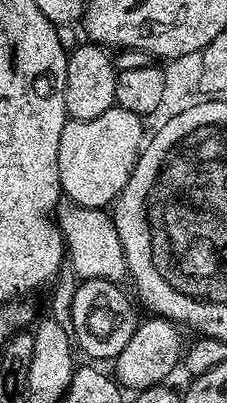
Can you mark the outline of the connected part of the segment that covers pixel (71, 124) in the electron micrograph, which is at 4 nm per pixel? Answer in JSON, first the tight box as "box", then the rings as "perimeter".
{"box":[58,105,145,210],"perimeter":[[[117,105],[102,112],[102,116],[94,116],[94,120],[69,120],[62,128],[62,140],[58,140],[58,176],[63,197],[90,209],[103,210],[111,207],[126,188],[132,169],[145,145],[144,122],[141,115],[126,112],[126,108]]]}

